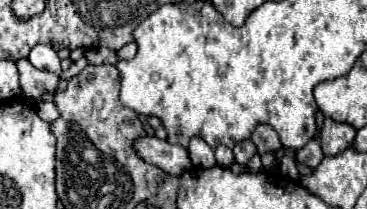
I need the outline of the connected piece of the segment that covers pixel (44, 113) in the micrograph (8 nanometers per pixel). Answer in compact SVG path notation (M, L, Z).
M52 101L36 105L36 113L40 115L40 119L44 119L44 121L48 121L48 123L52 123L54 119L58 119L58 115L60 115L58 109L56 109L56 105L54 105Z

